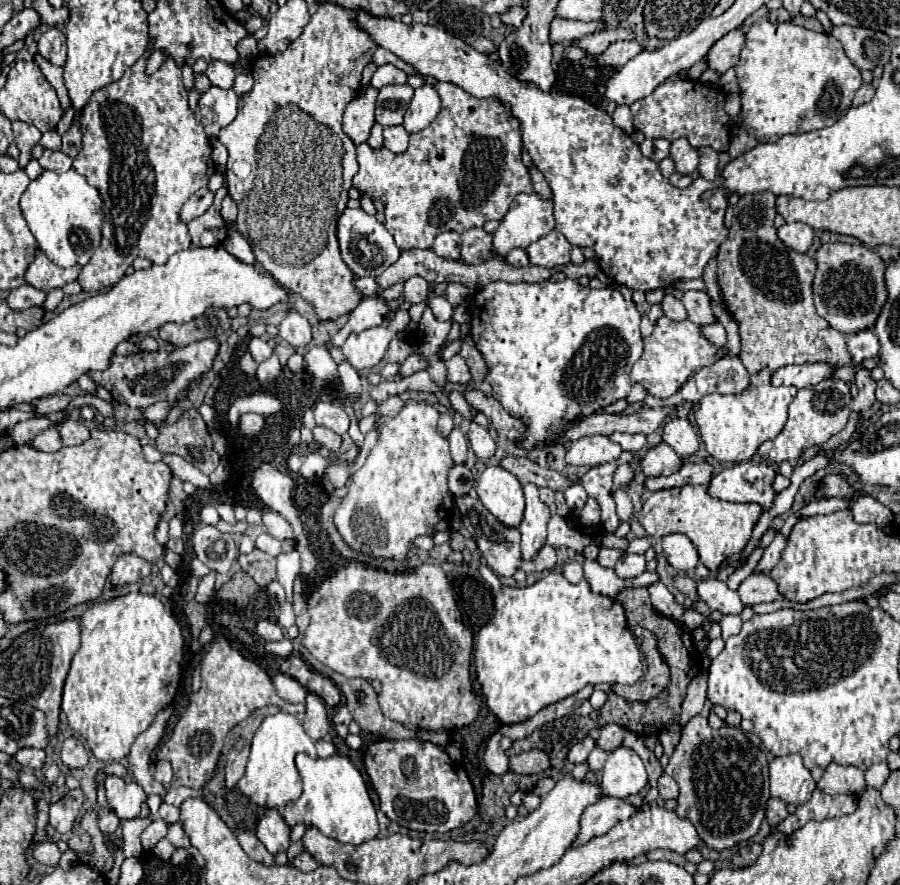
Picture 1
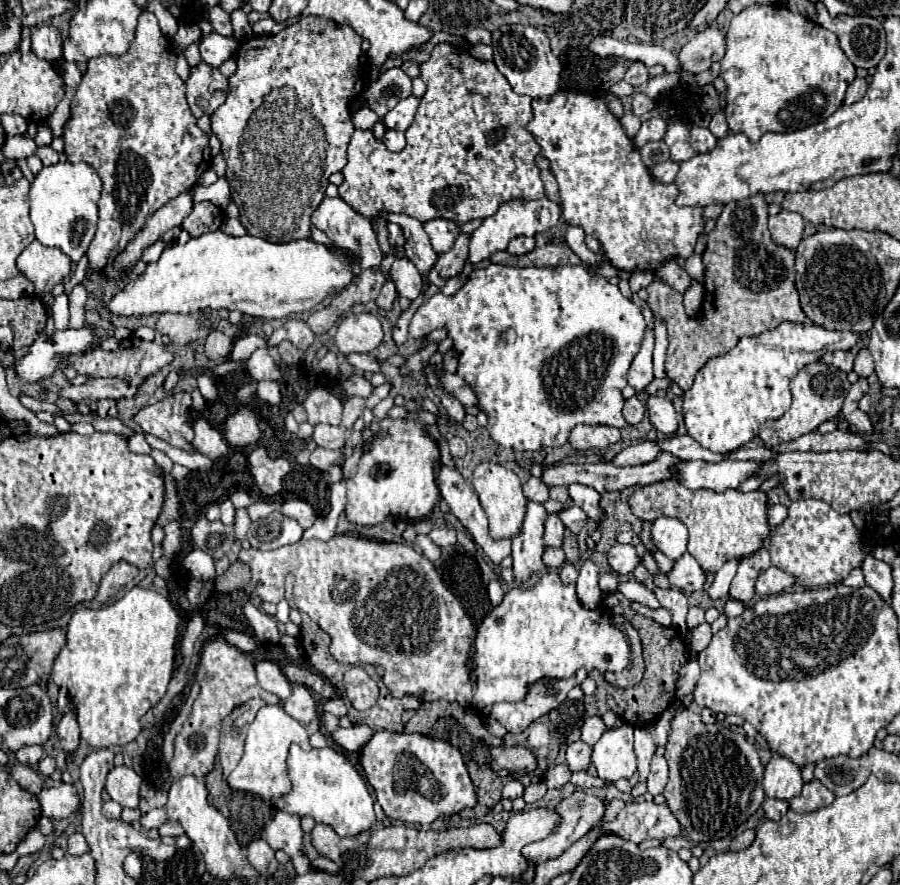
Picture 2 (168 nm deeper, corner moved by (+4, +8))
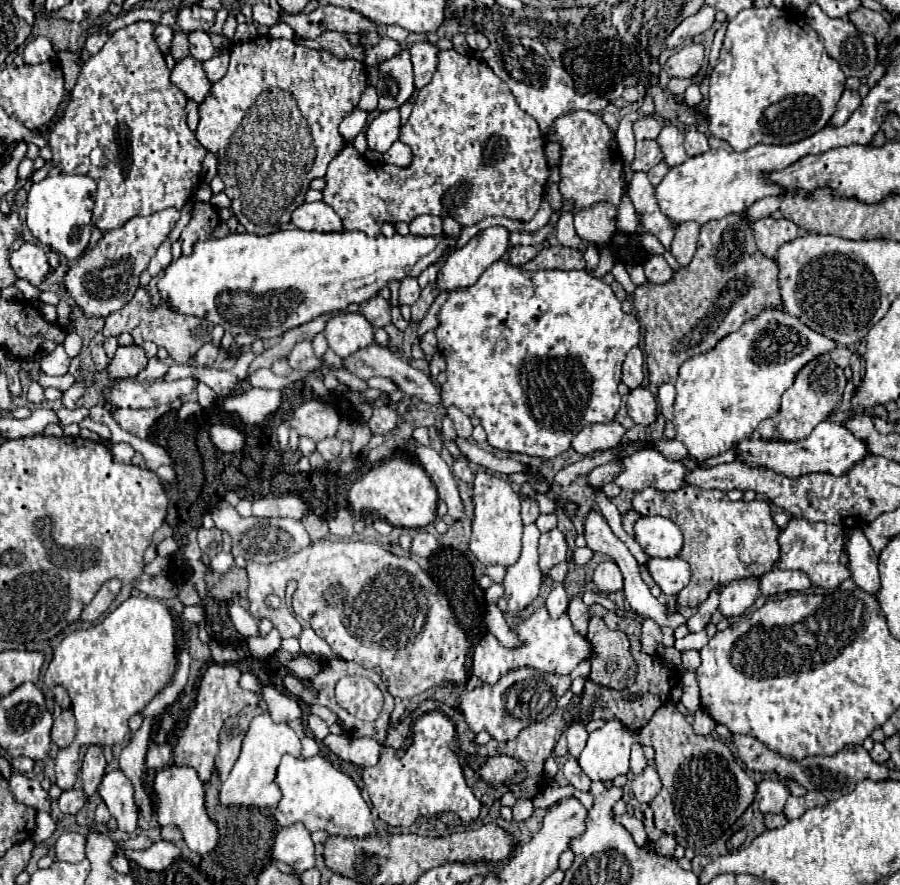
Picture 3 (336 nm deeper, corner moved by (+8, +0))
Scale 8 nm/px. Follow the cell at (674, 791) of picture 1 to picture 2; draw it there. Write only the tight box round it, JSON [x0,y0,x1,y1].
[647,754,669,796]

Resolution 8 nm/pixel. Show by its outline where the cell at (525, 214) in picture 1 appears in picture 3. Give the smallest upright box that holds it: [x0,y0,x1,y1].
[437,226,509,292]

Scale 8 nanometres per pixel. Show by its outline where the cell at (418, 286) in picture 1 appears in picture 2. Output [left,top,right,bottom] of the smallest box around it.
[391,258,423,300]

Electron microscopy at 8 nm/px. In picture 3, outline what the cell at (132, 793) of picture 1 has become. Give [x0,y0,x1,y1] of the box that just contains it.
[99,770,139,834]

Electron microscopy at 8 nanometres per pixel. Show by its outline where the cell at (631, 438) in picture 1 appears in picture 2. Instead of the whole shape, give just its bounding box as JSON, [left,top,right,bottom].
[409,264,645,450]

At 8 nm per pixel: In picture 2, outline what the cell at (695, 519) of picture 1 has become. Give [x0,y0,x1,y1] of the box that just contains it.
[629,480,769,574]

